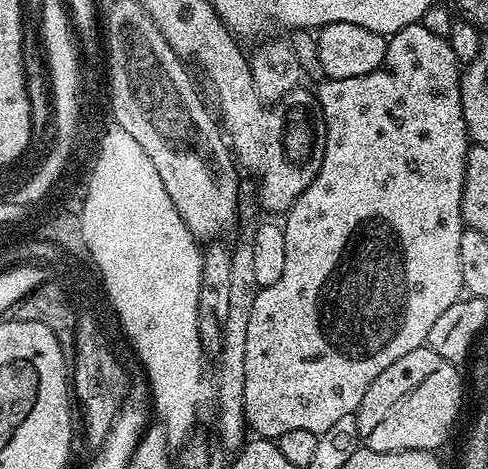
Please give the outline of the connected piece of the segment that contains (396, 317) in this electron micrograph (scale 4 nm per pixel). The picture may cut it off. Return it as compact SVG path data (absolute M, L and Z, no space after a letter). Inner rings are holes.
M423 22L419 24L411 24L402 30L391 33L388 40L388 49L384 55L384 60L380 63L380 67L375 68L370 74L358 74L358 78L338 78L337 80L325 79L324 85L320 89L315 89L314 95L320 105L320 111L324 113L324 157L322 164L318 170L316 177L310 182L310 186L306 186L306 190L300 197L292 203L292 207L288 209L282 220L284 237L286 238L286 263L282 269L282 278L278 278L278 282L274 282L274 286L266 286L260 288L254 298L254 306L250 310L250 323L246 325L246 376L244 382L244 418L249 429L252 428L257 437L275 438L286 434L286 430L310 430L317 434L330 430L330 426L334 426L334 422L338 422L338 418L351 416L356 409L360 407L362 398L366 394L366 390L370 390L370 382L374 382L374 378L378 378L378 374L382 374L382 370L386 370L386 366L394 366L394 362L398 362L398 358L402 358L406 354L410 354L414 349L421 347L427 341L430 334L430 326L434 326L434 322L438 322L438 318L445 310L450 310L450 306L454 306L454 302L461 299L464 292L464 283L462 282L462 261L458 254L458 250L462 243L462 234L465 230L464 216L460 213L460 203L462 202L462 190L464 189L464 167L466 166L466 158L470 141L468 139L468 131L466 130L466 118L462 118L462 94L460 93L460 74L462 65L457 60L454 50L449 46L447 39L438 34L430 34L430 30L426 30Z

